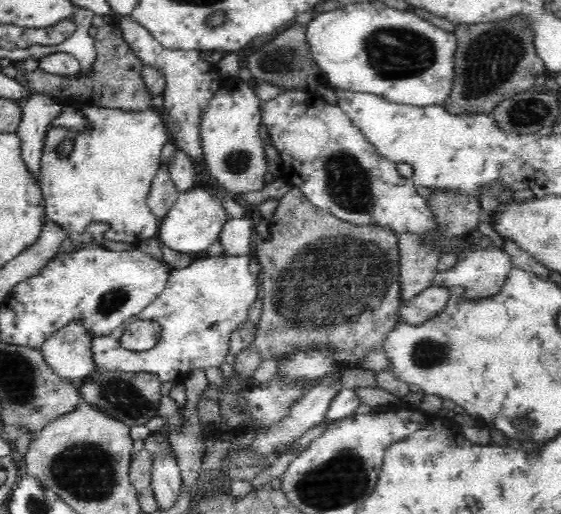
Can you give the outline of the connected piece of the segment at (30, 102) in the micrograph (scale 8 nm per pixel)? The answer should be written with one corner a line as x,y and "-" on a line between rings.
32,93
22,107
18,136
22,141
22,158
37,183
42,179
41,158
50,122
61,114
64,107
55,97

